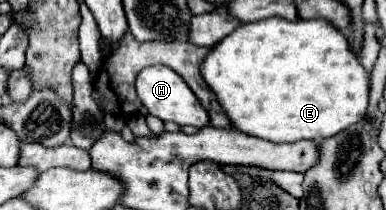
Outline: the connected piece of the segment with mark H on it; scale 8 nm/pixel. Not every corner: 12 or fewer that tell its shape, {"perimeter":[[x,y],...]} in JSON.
{"perimeter":[[168,66],[140,70],[140,102],[162,122],[208,124],[194,92]]}

